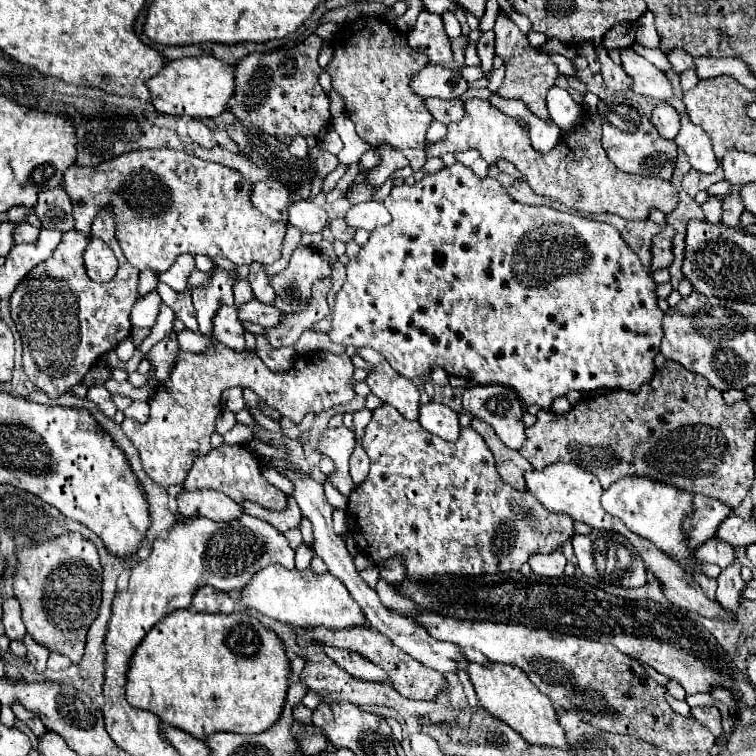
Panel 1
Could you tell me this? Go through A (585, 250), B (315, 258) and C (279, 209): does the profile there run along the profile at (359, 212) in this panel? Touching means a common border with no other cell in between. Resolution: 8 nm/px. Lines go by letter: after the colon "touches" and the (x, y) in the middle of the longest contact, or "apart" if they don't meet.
A: touches (388, 213)
B: apart
C: apart

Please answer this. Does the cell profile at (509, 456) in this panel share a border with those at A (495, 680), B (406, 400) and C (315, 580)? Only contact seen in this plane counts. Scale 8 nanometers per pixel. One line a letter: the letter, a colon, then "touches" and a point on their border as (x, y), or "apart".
A: apart
B: apart
C: apart

